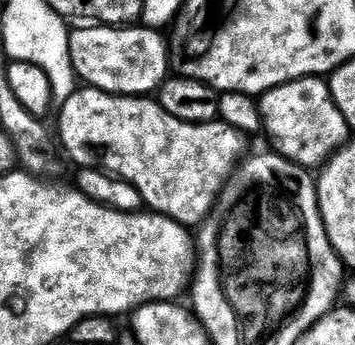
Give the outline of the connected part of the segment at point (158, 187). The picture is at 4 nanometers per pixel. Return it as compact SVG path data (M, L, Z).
M79 88L65 100L59 112L57 138L62 149L64 146L68 156L76 162L76 167L83 168L88 163L101 164L106 173L124 178L137 187L144 203L154 213L163 214L188 228L198 227L214 211L224 184L244 157L244 135L226 122L216 120L200 126L182 122L169 116L169 112L165 112L158 101L147 96L106 94L103 90Z

